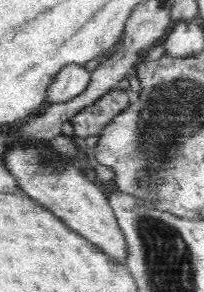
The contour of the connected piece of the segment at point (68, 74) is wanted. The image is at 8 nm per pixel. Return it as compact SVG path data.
M69 64L63 66L59 73L55 74L51 85L47 88L46 101L50 103L62 103L72 100L84 92L88 86L91 72L85 65Z

